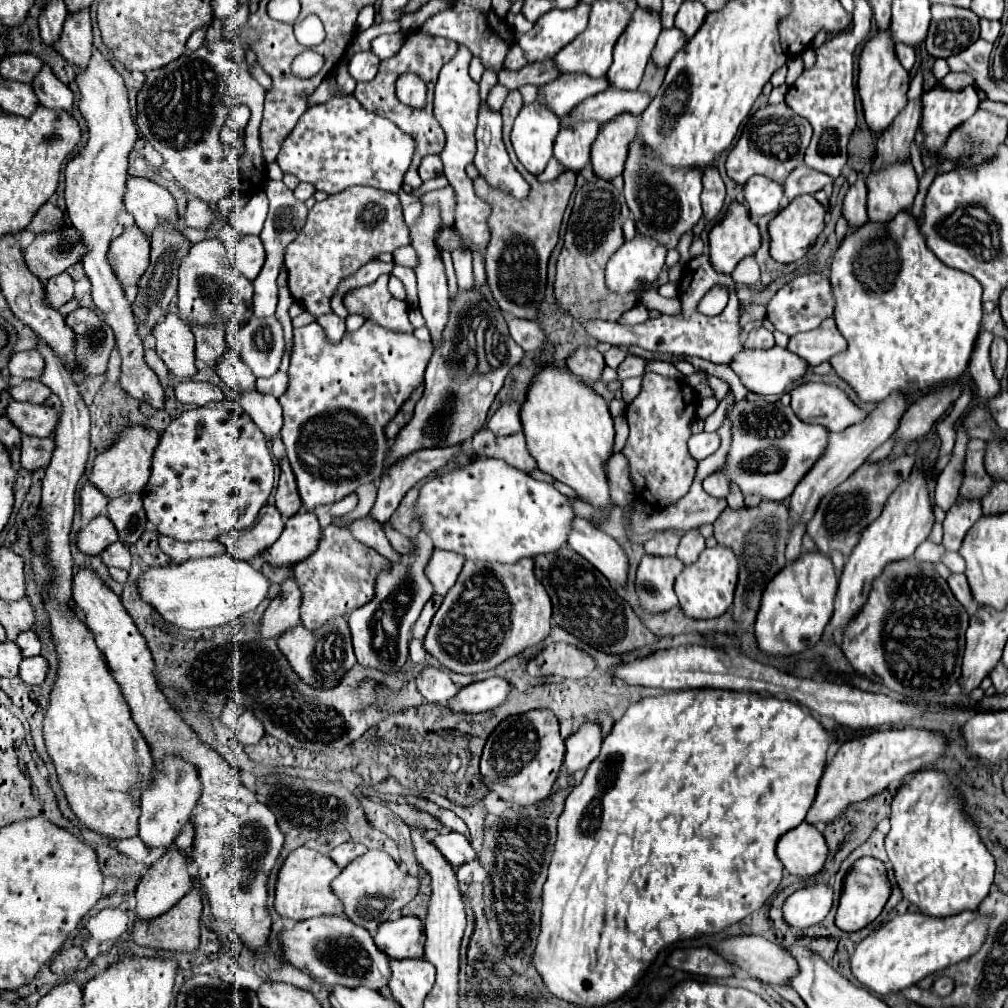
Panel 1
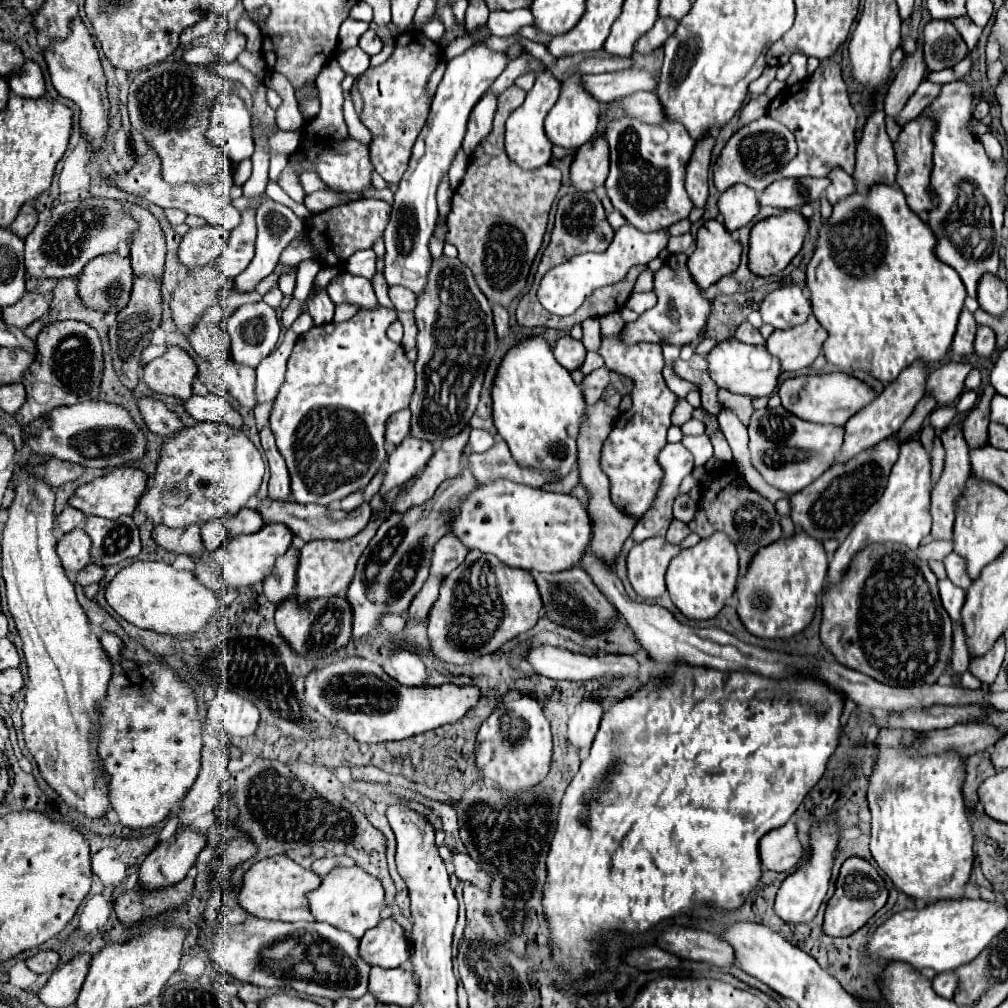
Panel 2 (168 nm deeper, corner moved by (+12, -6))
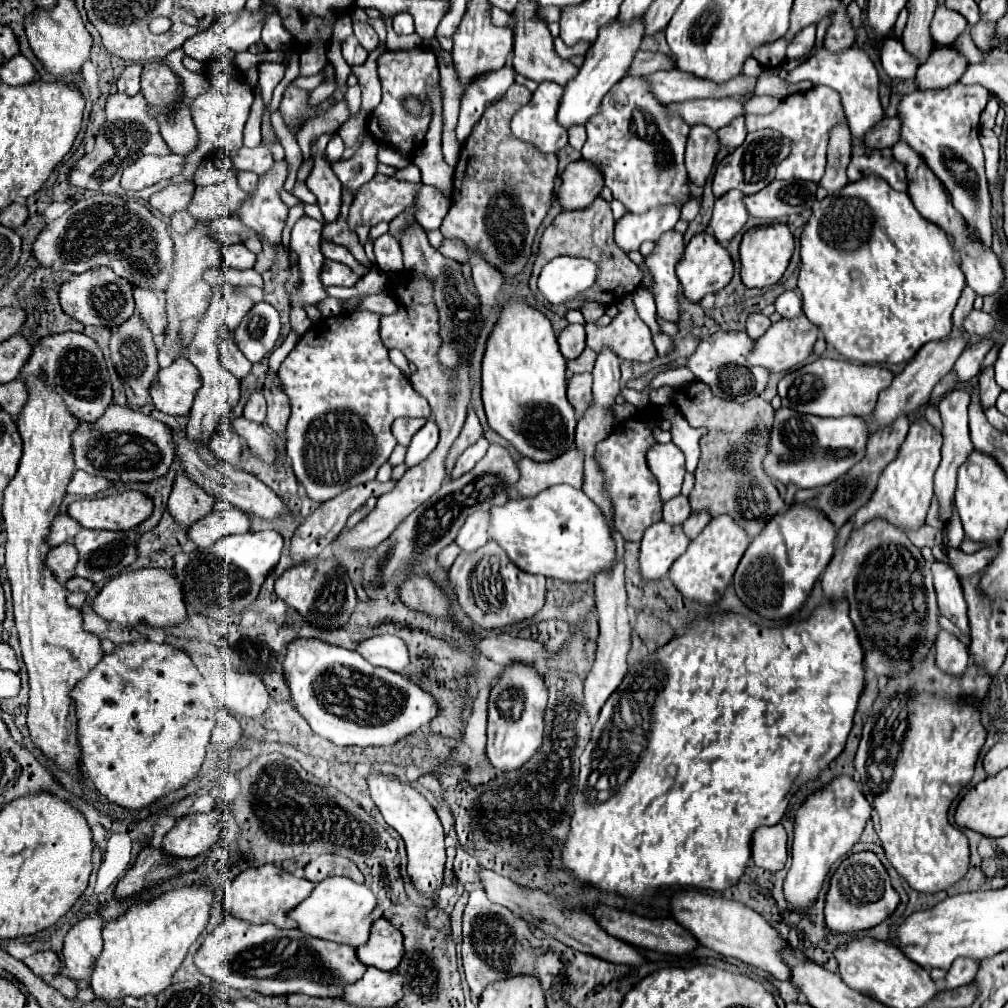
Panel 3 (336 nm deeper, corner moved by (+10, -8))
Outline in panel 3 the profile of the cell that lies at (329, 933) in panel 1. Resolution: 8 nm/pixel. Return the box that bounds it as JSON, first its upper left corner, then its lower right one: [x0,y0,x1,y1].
[194,918,366,996]

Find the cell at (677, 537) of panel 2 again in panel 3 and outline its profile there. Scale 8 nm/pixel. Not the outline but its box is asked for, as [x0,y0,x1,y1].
[664,494,690,526]

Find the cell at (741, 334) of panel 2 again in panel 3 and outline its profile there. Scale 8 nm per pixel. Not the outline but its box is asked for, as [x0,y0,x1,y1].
[746,314,770,340]

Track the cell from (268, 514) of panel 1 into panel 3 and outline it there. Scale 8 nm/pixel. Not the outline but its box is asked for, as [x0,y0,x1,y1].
[188,508,250,548]

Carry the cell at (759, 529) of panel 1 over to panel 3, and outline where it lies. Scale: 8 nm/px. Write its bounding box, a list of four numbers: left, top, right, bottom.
[672,380,784,538]

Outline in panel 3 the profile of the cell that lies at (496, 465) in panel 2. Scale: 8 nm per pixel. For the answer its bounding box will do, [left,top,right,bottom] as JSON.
[510,448,584,498]

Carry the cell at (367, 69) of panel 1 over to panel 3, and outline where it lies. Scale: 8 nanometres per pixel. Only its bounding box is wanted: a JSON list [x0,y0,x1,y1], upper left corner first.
[342,34,368,66]

